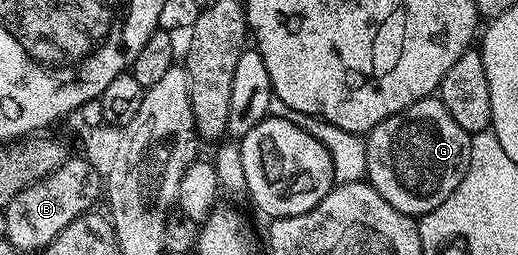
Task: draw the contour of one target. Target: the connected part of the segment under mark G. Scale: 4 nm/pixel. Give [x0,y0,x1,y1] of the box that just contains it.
[364,97,472,217]

